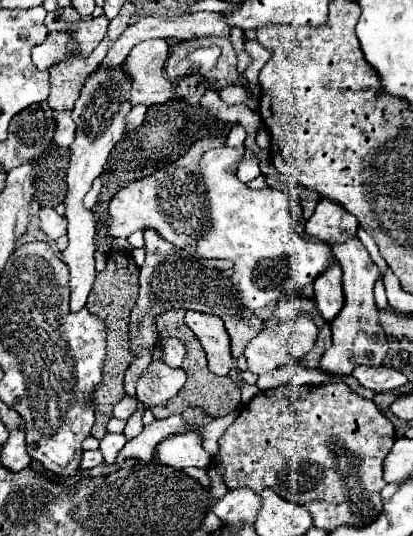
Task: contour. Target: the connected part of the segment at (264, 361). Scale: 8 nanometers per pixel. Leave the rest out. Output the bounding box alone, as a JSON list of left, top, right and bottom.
[244,317,318,373]

